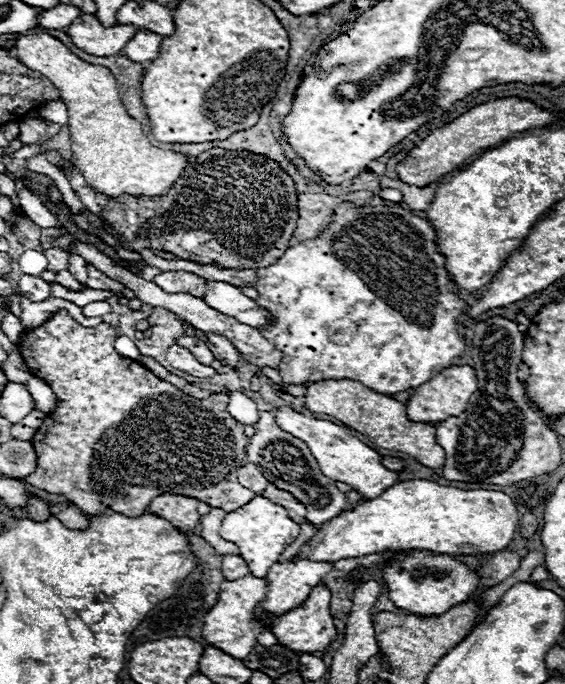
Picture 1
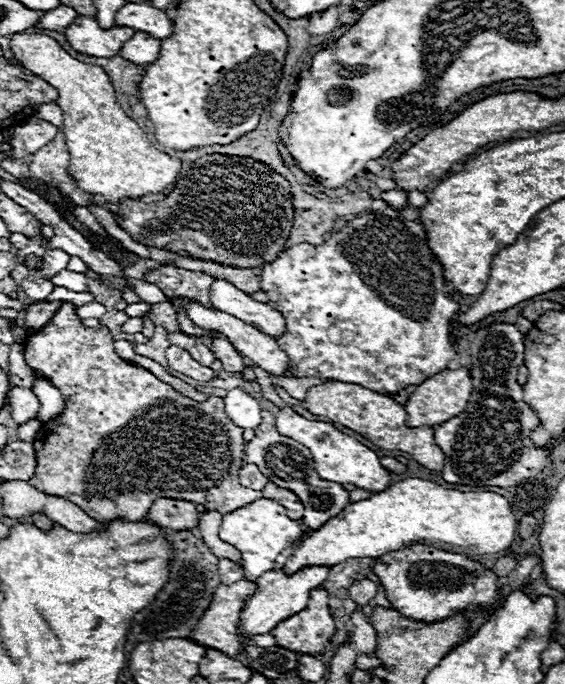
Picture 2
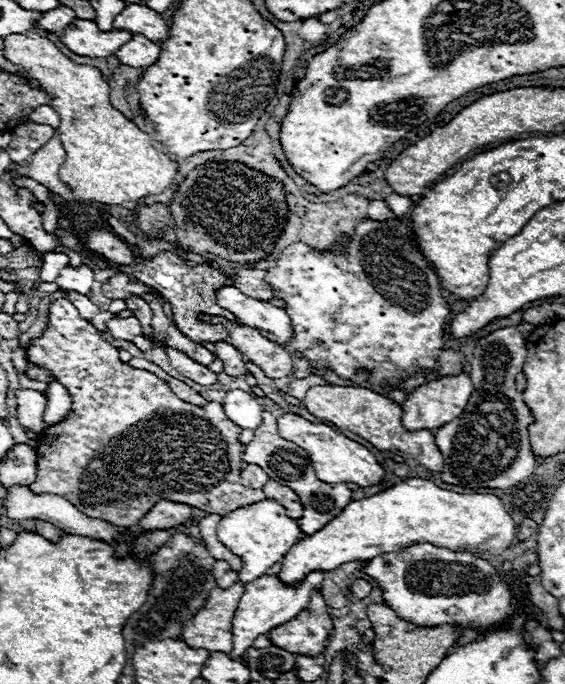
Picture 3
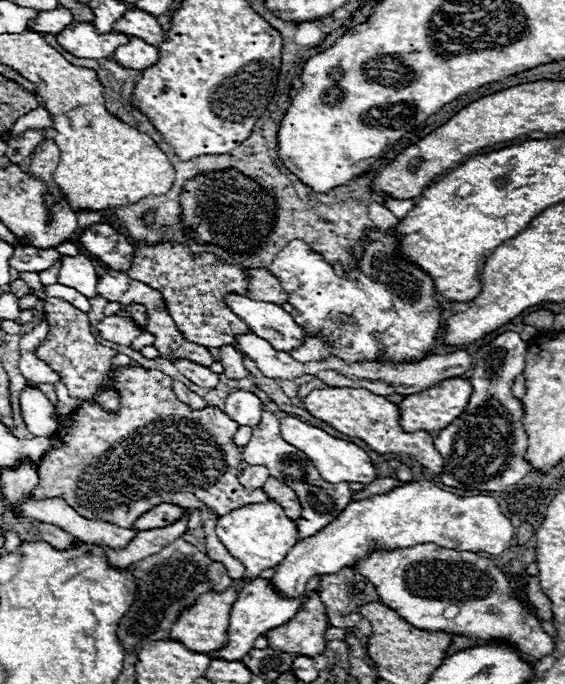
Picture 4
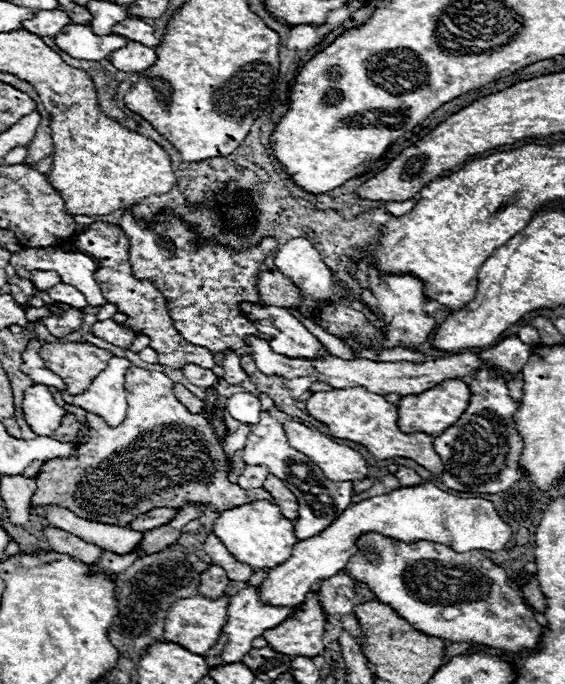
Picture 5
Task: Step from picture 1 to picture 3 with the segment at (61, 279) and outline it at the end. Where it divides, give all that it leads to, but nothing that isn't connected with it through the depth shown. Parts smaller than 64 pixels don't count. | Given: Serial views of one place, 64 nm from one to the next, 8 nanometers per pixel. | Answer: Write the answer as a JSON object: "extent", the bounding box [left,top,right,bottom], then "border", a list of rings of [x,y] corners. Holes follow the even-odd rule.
{"extent":[55,264,94,296],"border":[[[86,264],[82,268],[66,266],[64,270],[60,270],[55,283],[64,290],[74,290],[74,292],[86,296],[92,290],[92,284],[94,284],[94,272]]]}

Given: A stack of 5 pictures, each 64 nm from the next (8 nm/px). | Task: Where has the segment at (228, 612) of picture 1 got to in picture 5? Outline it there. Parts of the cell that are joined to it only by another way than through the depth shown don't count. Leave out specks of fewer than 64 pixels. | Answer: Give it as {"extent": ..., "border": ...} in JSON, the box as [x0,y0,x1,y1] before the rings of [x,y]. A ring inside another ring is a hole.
{"extent":[164,594,230,654],"border":[[[200,594],[194,598],[176,600],[172,604],[172,608],[168,610],[168,618],[166,618],[166,626],[164,626],[164,630],[166,630],[164,640],[180,644],[194,654],[204,654],[206,650],[210,650],[218,642],[218,636],[220,636],[222,626],[226,622],[228,604],[230,604],[230,594],[224,594],[216,600],[200,596]]]}

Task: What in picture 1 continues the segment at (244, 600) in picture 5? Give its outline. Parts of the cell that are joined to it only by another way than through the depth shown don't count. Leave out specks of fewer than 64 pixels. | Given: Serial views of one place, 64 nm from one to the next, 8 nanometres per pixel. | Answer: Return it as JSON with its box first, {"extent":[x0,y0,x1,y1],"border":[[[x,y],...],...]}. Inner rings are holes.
{"extent":[260,554,332,616],"border":[[[298,554],[286,562],[276,562],[266,576],[268,596],[260,608],[276,616],[286,614],[290,608],[298,608],[308,598],[310,590],[322,584],[322,576],[330,570],[332,564],[298,558]]]}

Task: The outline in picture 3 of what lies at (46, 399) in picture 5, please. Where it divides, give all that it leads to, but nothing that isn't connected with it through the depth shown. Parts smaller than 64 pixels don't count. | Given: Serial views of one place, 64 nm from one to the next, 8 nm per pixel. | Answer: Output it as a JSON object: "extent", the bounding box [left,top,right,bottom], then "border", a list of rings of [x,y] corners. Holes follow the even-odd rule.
{"extent":[16,388,48,434],"border":[[[26,388],[16,390],[16,420],[22,426],[32,428],[38,434],[44,428],[48,428],[48,424],[42,422],[44,408],[46,408],[46,398],[40,392],[26,390]]]}

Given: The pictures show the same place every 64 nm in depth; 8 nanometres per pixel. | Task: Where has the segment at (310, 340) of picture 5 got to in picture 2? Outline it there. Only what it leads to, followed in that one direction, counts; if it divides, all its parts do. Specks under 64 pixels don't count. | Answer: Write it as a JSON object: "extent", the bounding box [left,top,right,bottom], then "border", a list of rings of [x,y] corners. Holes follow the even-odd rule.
{"extent":[210,280,284,336],"border":[[[214,280],[210,288],[210,304],[220,312],[228,312],[238,320],[256,326],[268,336],[280,336],[284,332],[284,318],[280,316],[280,312],[276,312],[268,304],[252,300],[248,294],[226,280]]]}

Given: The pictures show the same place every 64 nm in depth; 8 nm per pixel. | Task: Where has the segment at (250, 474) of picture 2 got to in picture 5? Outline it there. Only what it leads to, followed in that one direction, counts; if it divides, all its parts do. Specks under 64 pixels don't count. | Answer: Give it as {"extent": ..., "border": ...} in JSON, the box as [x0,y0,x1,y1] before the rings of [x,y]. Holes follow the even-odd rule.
{"extent":[238,466,268,490],"border":[[[246,466],[242,470],[242,474],[238,476],[238,486],[244,488],[244,490],[250,490],[250,488],[262,488],[264,480],[268,478],[268,468],[264,466]]]}

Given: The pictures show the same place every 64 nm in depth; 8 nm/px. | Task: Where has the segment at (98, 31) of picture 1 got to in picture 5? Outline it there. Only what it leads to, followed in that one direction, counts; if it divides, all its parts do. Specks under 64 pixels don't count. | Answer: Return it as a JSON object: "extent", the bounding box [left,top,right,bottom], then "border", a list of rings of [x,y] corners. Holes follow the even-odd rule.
{"extent":[56,24,128,60],"border":[[[68,24],[56,36],[56,46],[76,60],[102,60],[126,44],[128,40],[124,40],[124,36],[96,36],[90,26],[84,24]]]}

